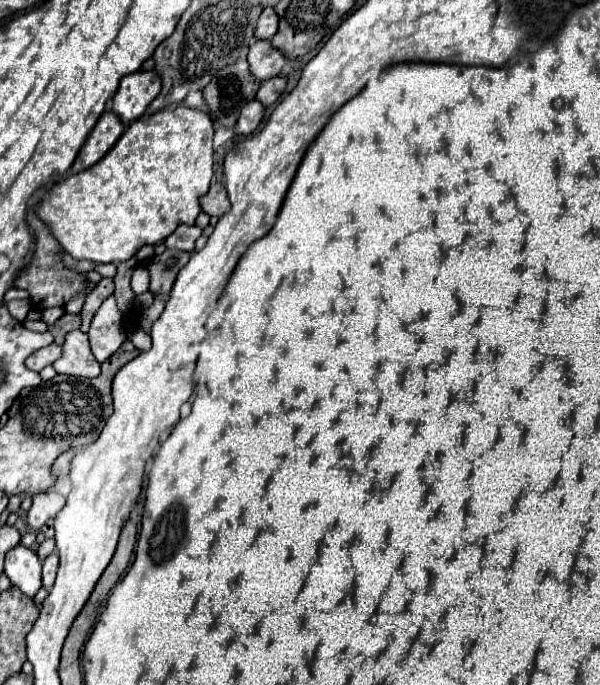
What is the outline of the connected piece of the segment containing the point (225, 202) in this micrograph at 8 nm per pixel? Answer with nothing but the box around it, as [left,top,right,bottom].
[200,184,230,216]

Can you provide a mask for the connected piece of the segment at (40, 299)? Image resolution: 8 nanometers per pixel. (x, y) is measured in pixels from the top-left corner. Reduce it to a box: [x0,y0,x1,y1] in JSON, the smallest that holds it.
[16,210,86,310]

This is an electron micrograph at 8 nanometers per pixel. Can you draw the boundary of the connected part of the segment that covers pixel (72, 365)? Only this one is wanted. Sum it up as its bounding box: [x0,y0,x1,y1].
[52,330,100,378]

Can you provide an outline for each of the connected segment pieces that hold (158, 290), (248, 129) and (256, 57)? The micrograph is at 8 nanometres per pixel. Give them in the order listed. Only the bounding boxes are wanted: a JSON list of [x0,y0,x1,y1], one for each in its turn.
[[146,250,190,294],[234,100,264,136],[248,40,286,82]]

